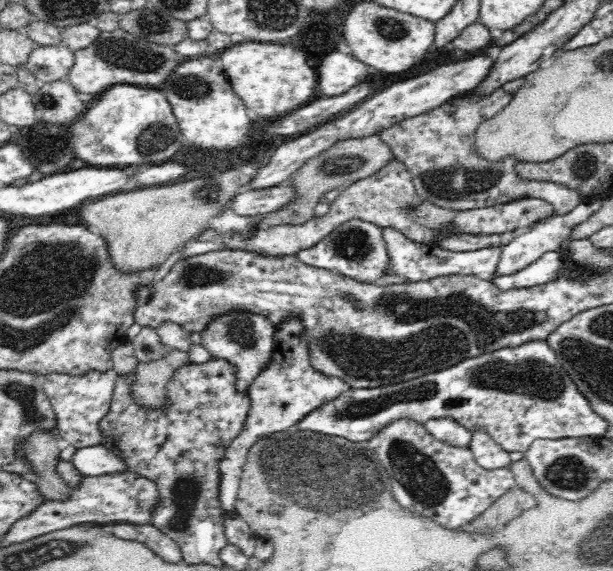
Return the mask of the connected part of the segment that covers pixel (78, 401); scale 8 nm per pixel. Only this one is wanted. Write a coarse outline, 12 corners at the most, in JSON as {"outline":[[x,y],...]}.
{"outline":[[113,368],[41,377],[62,444],[101,444]]}

